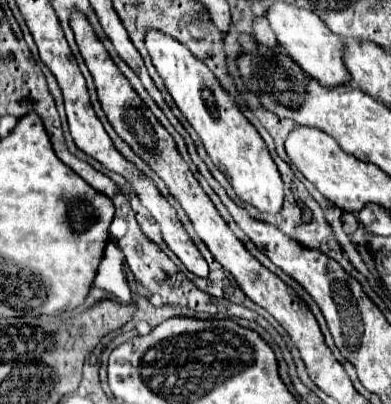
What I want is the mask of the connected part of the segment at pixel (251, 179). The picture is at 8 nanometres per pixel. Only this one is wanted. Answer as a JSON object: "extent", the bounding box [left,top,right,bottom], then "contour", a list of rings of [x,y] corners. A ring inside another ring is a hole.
{"extent":[145,31,285,213],"contour":[[[149,31],[145,37],[145,45],[175,105],[201,137],[207,155],[211,157],[215,167],[225,173],[241,201],[253,205],[261,213],[279,213],[285,201],[279,169],[273,163],[267,145],[257,129],[243,117],[237,103],[217,83],[215,75],[203,65],[203,61],[195,59],[195,55],[187,47],[161,31]]]}

